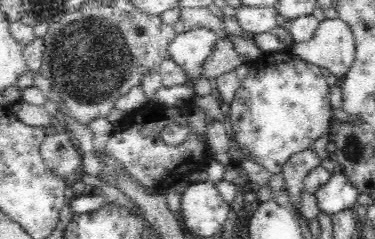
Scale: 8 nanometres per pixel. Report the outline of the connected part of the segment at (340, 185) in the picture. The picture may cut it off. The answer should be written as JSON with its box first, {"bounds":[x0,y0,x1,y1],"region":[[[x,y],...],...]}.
{"bounds":[314,170,359,218],"region":[[[339,170],[333,174],[326,185],[314,193],[320,213],[324,213],[330,218],[352,209],[357,204],[359,195],[358,190]]]}

